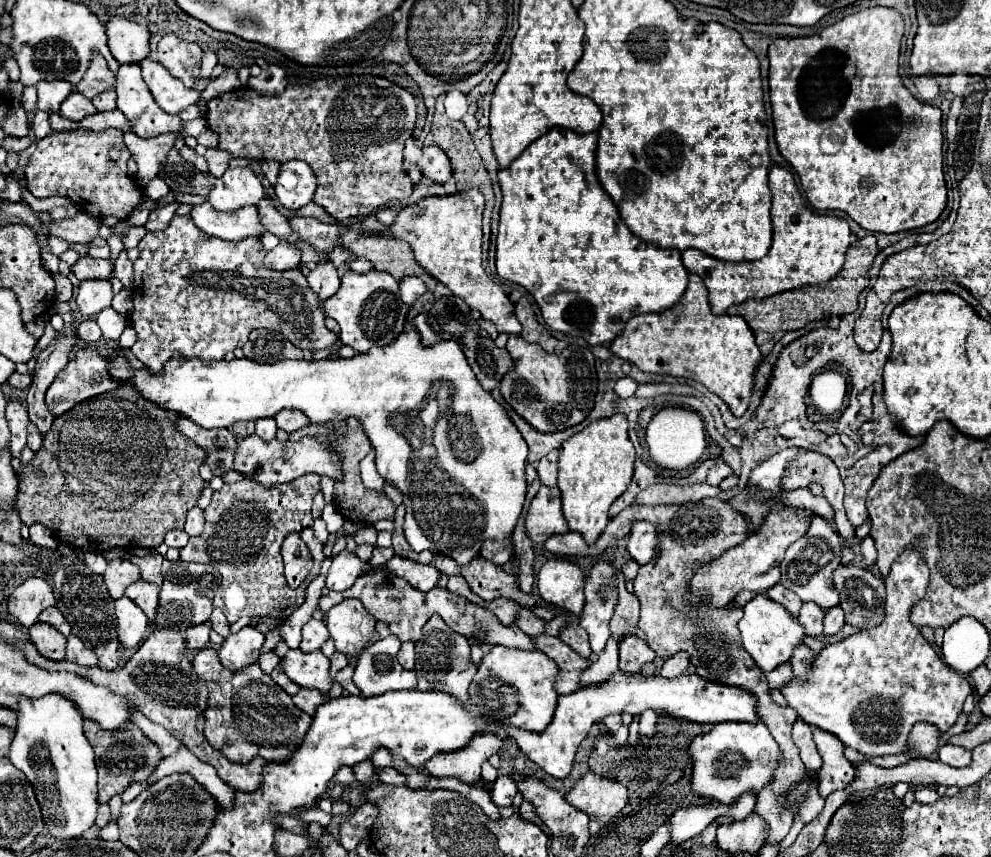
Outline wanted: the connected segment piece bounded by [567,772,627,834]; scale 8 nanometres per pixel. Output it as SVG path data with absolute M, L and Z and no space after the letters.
M587 772L567 794L567 802L589 816L591 834L599 832L627 804L627 788L595 772Z

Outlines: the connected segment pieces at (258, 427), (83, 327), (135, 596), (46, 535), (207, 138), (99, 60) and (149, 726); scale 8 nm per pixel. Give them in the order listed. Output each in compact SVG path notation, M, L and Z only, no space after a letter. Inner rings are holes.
M267 418L267 420L257 420L255 422L255 434L261 438L261 440L269 440L269 438L275 438L275 432L277 432L277 426L275 426L275 420L273 418Z
M85 320L85 322L81 322L79 328L77 328L77 336L79 336L81 340L89 342L89 344L95 344L95 342L101 340L101 330L99 330L99 326L97 326L95 320Z
M137 580L125 590L125 596L131 598L147 614L149 620L155 618L155 608L157 608L157 598L159 598L159 588L155 584Z
M33 524L33 526L29 528L29 532L31 532L31 540L33 540L35 544L47 546L47 548L57 548L57 538L53 536L53 532L51 532L47 526L43 526L43 524Z
M209 128L201 133L201 136L197 136L197 142L205 148L219 148L219 136L217 132L211 132Z
M95 52L85 76L81 78L81 82L75 84L75 90L85 94L87 98L93 98L95 94L113 86L115 86L115 74L107 68L105 58L99 52Z
M129 710L129 716L131 716L131 722L135 722L139 726L141 732L145 732L151 740L155 740L155 744L161 746L163 756L171 756L171 754L175 754L177 750L183 748L183 744L173 734L169 734L163 726L157 726L151 720L147 720L141 712Z

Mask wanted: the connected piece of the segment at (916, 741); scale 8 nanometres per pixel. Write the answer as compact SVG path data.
M917 722L907 738L907 754L919 754L921 758L929 758L943 744L943 732L935 724Z

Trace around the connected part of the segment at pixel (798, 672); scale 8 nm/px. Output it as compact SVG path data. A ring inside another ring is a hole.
M799 644L799 646L793 650L793 656L791 656L793 674L795 674L797 678L805 678L805 672L807 672L807 668L811 666L813 660L815 660L815 654L813 654L805 644Z

